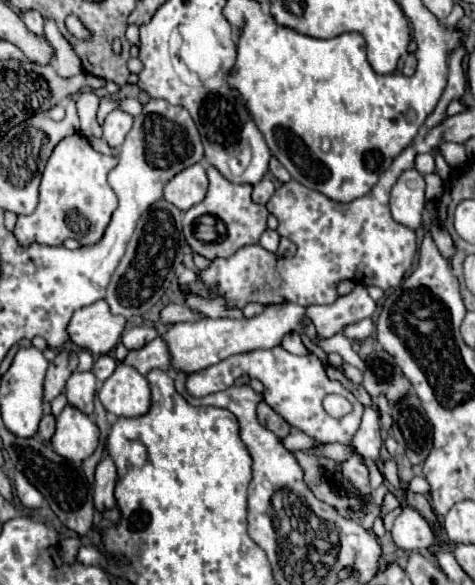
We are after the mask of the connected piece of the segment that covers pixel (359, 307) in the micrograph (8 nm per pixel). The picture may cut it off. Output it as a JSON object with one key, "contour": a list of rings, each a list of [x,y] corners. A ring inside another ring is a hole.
{"contour":[[[356,284],[356,288],[346,294],[338,296],[332,304],[312,304],[306,308],[306,314],[314,322],[318,334],[322,338],[328,338],[332,334],[342,332],[346,324],[372,318],[376,310],[374,300],[368,296],[366,288],[362,284]]]}

